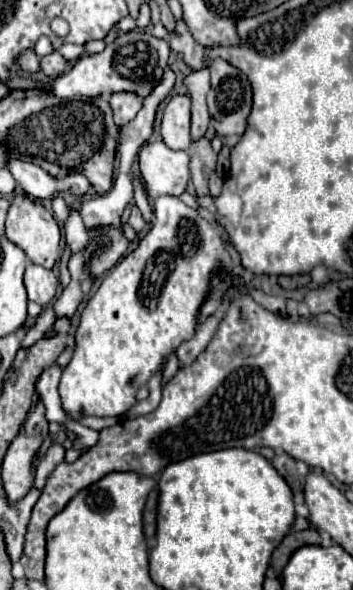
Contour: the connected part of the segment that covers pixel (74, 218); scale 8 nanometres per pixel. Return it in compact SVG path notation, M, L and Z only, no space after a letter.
M68 206L68 218L66 218L66 222L64 222L64 234L66 234L68 246L72 248L72 254L74 254L74 252L80 252L80 250L84 248L88 236L86 236L84 222L82 222L82 216L80 216L78 208Z

